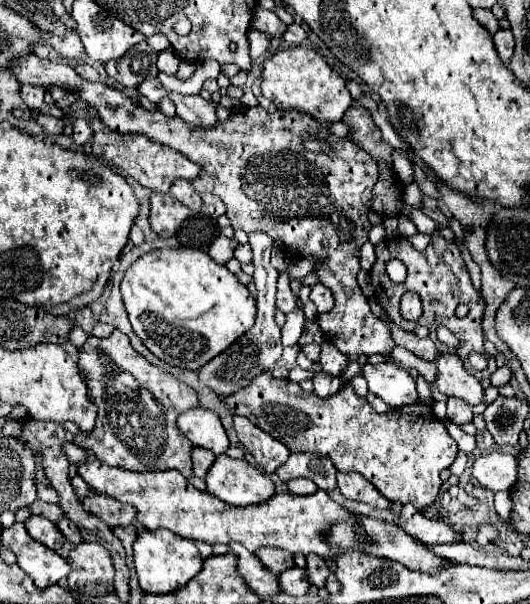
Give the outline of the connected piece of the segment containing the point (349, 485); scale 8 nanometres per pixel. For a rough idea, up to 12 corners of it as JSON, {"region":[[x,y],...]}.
{"region":[[337,472],[337,488],[345,498],[375,508],[391,504],[357,472]]}

